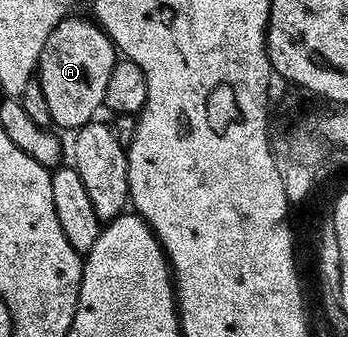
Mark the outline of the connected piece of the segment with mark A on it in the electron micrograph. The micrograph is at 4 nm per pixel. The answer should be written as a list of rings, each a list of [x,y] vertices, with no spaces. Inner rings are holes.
[[[66,16],[47,36],[47,44],[43,44],[41,58],[37,62],[36,81],[41,83],[43,96],[47,99],[47,108],[51,112],[53,126],[76,132],[87,123],[98,117],[97,109],[100,111],[105,104],[105,93],[107,92],[107,79],[111,77],[111,68],[119,61],[119,51],[111,39],[105,35],[105,31],[97,25],[96,21],[85,18],[73,18]]]

